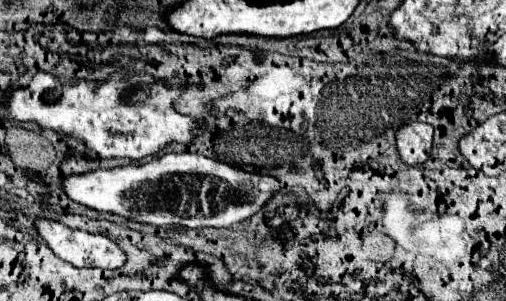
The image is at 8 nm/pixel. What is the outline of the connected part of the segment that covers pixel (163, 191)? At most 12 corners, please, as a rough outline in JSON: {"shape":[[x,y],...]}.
{"shape":[[201,154],[73,174],[65,194],[141,224],[229,228],[281,190]]}

